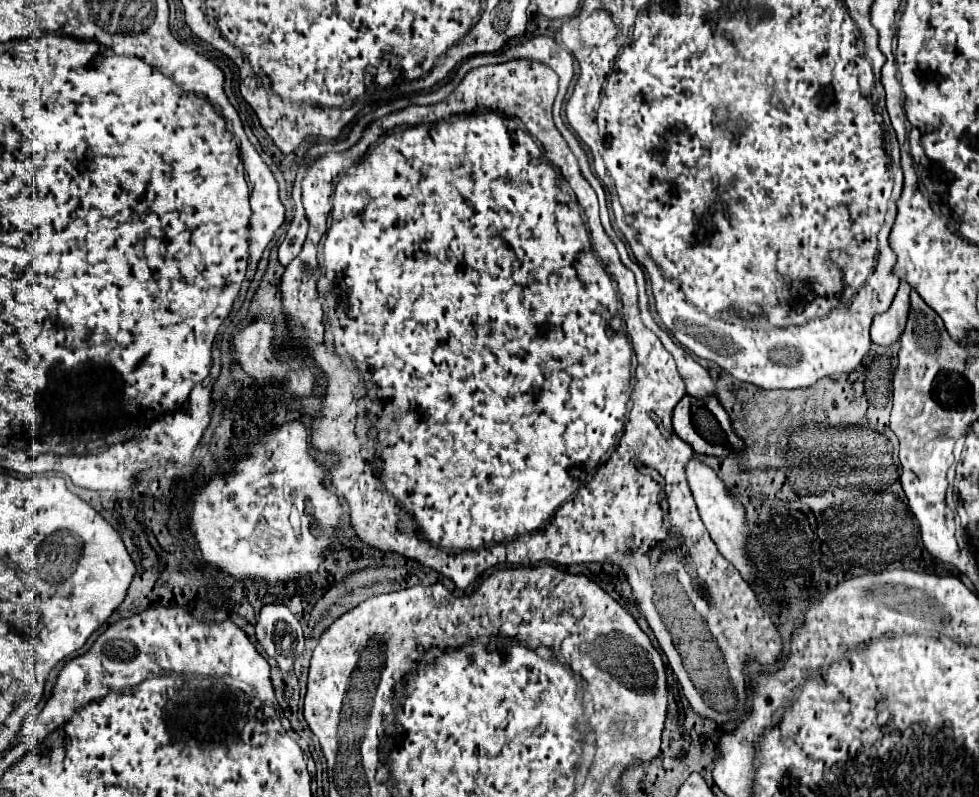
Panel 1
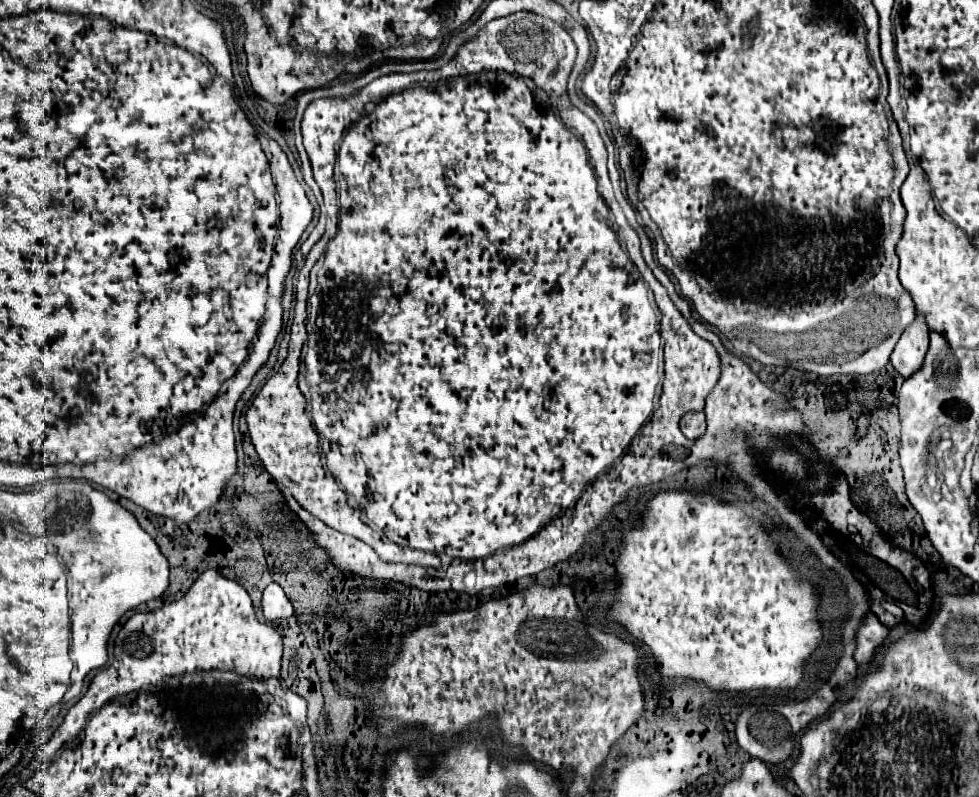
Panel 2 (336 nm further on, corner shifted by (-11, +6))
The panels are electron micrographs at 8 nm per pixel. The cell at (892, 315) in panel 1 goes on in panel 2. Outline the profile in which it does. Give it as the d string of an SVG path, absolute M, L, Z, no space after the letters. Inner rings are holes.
M918 313L914 323L908 325L908 329L904 329L890 361L902 377L910 377L914 371L922 367L926 349L928 349L928 325L924 325L924 317L920 317Z

